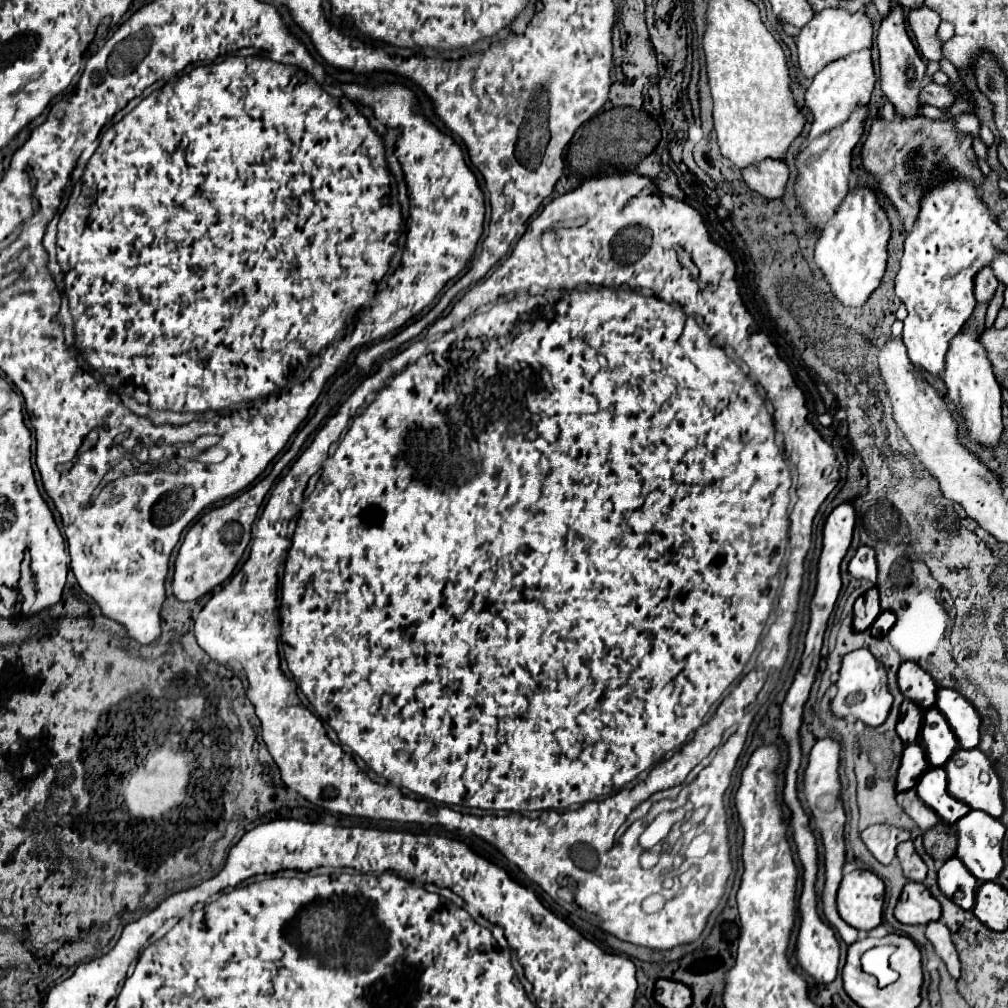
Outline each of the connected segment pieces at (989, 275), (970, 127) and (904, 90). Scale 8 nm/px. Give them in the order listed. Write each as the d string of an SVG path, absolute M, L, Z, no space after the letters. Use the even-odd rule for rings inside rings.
M985 266L985 270L979 270L977 272L977 278L975 278L975 298L977 302L989 302L995 294L995 288L997 288L997 278L991 270L991 266Z
M963 116L963 118L957 122L957 128L961 128L963 132L967 130L967 132L973 134L973 136L979 136L979 134L981 134L981 122L979 122L979 118L975 118L975 116Z
M893 6L891 12L883 18L877 34L879 46L879 66L881 66L881 90L893 102L895 112L901 116L915 116L919 114L919 82L925 74L925 62L921 60L917 48L913 46L907 28L905 28L905 12L901 6Z

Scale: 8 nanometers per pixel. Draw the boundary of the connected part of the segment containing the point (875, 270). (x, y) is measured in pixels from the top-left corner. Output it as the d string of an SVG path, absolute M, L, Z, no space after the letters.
M869 188L851 190L841 202L833 220L825 226L825 232L819 236L815 246L815 264L841 306L861 308L879 286L885 274L889 236L889 220L879 206L875 192Z

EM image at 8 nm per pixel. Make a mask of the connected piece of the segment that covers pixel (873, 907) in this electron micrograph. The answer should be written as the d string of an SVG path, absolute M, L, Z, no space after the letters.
M853 870L843 876L837 890L839 916L857 930L871 930L881 924L883 880L869 870Z

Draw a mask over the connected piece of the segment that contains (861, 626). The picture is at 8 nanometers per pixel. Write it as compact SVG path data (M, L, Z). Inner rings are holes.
M871 588L869 592L865 592L855 602L855 610L853 610L853 630L855 632L867 630L871 626L871 622L879 616L879 612L881 612L881 608L879 608L879 594L877 594L877 588Z

